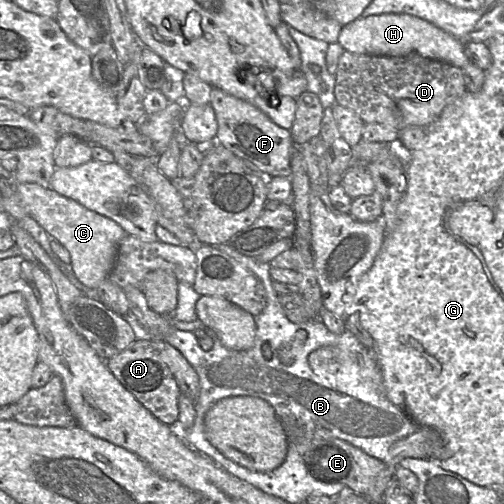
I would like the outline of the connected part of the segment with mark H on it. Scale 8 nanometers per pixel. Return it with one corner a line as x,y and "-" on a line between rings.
385,13
360,17
342,26
337,42
347,52
355,54
401,57
416,53
459,68
470,62
465,52
465,43
468,42
463,42
430,22
409,14

